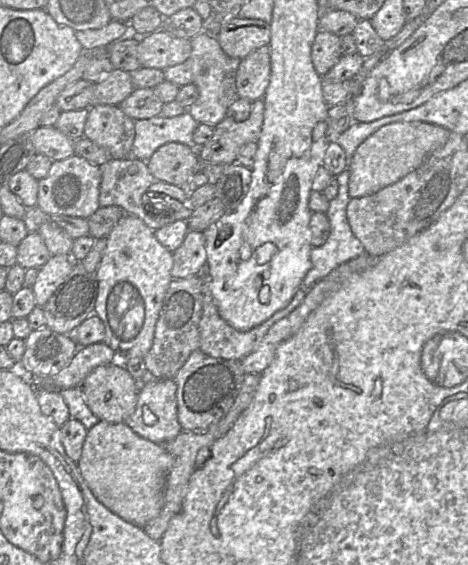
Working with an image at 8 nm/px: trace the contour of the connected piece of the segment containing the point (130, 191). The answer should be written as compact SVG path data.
M128 157L113 160L100 166L100 207L118 206L125 214L142 218L142 215L155 215L155 210L145 208L142 197L149 186L157 180L149 171L147 161Z

